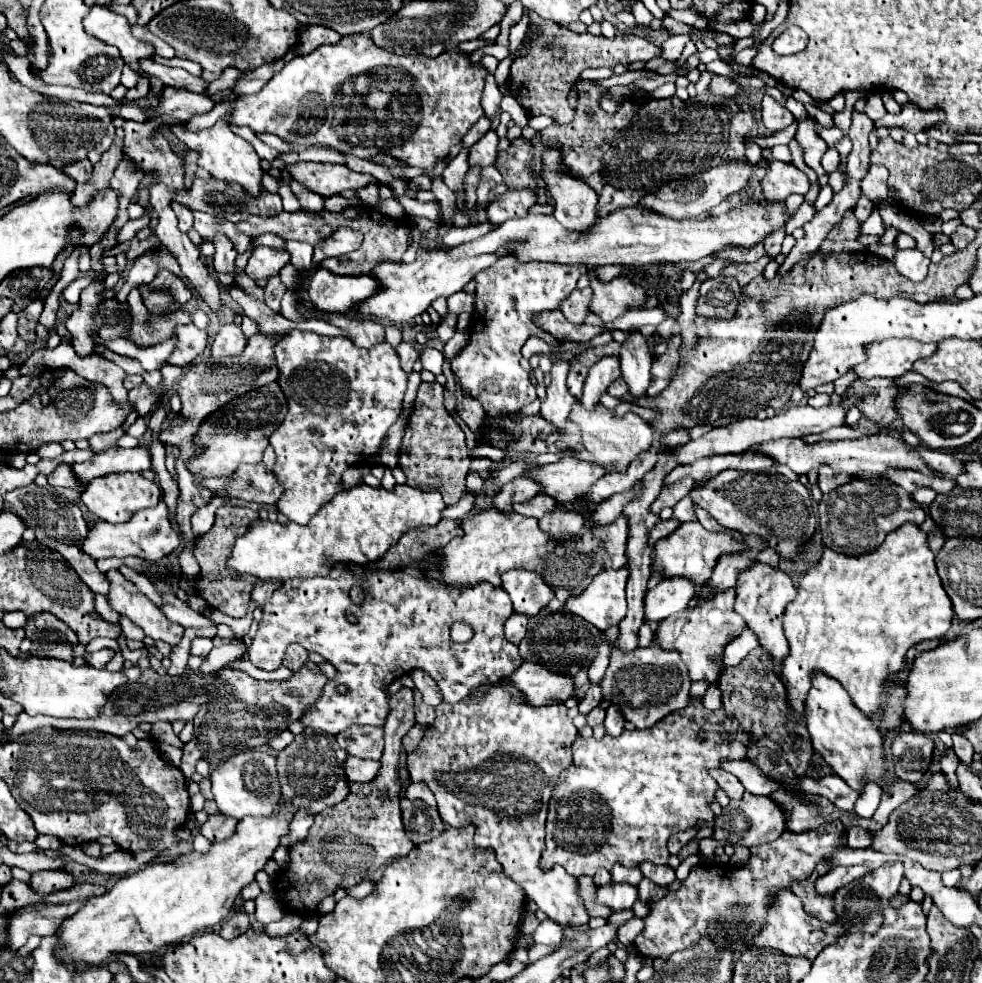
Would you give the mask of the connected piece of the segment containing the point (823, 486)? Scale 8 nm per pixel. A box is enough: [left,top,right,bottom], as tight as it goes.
[818,468,852,494]

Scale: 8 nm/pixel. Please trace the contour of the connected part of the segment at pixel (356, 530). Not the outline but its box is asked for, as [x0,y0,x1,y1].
[228,484,444,580]

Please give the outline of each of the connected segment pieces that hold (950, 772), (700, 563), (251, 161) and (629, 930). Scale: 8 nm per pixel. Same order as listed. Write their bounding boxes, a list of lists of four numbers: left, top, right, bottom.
[[939,748,959,791],[652,520,744,588],[172,122,264,198],[618,918,644,946]]

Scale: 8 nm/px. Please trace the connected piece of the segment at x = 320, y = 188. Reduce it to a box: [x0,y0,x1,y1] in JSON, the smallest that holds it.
[286,162,376,198]

